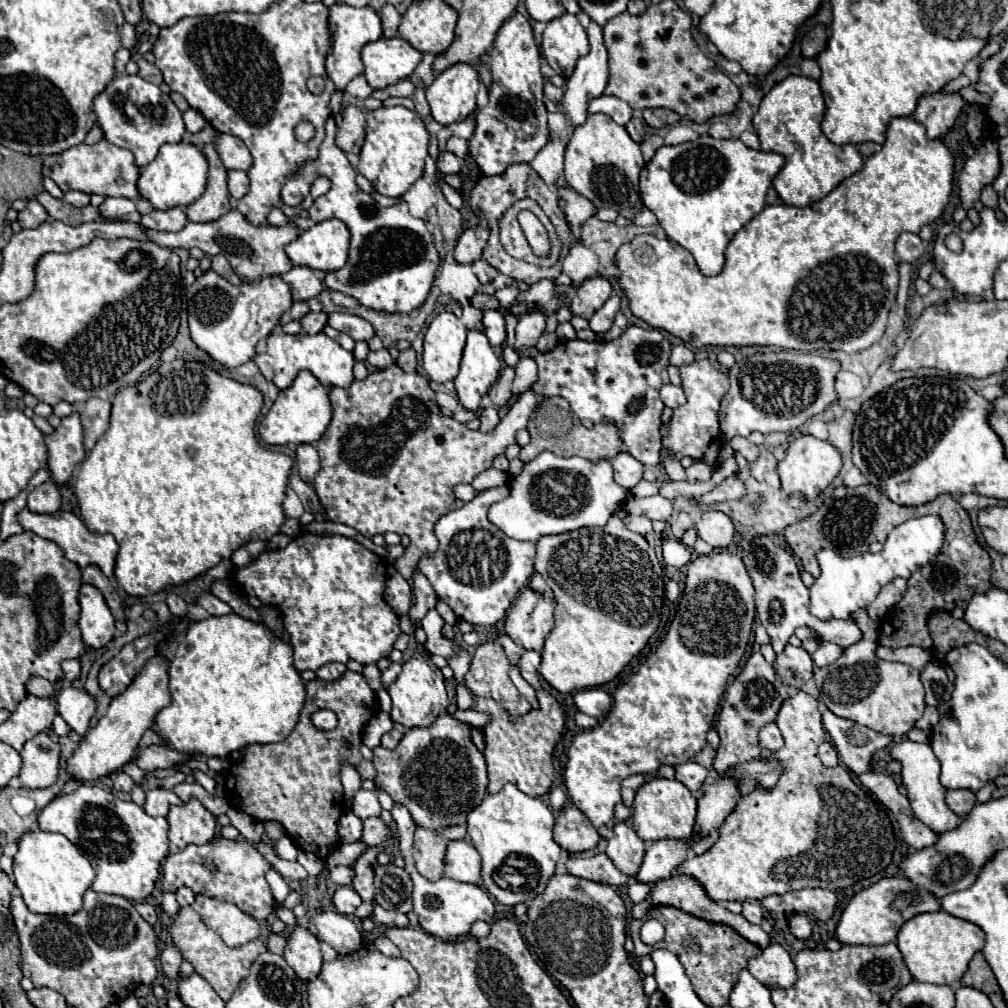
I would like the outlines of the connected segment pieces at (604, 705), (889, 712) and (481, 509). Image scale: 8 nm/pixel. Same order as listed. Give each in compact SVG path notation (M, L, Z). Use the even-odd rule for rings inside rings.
M601 689L577 691L577 693L573 695L573 699L575 699L575 705L577 705L577 709L579 709L581 713L591 715L591 717L595 717L595 719L599 719L599 721L603 721L605 715L607 715L609 709L611 709L611 697L609 697L605 691L601 691Z
M863 615L857 619L857 625L863 629L863 639L847 647L835 663L815 671L813 679L819 689L819 701L837 717L851 719L883 735L903 737L915 727L915 721L921 719L925 709L925 691L919 681L919 671L911 665L883 661L875 655L879 623Z
M493 487L477 493L461 509L445 513L435 523L439 547L435 555L423 555L417 563L421 573L433 585L437 597L447 603L453 613L471 625L497 625L505 619L509 605L519 589L533 575L535 545L507 537L497 525L487 519L487 509L509 495L509 487Z

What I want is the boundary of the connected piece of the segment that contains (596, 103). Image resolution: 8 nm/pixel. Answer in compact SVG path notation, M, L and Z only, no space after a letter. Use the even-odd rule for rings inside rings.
M601 95L589 103L589 113L605 113L609 115L617 125L627 125L627 121L633 117L633 109L615 97Z

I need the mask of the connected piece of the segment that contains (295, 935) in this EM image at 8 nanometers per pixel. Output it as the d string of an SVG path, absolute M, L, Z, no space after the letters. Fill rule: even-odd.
M277 907L275 913L283 923L293 925L293 933L287 939L287 947L285 947L285 955L283 955L285 961L297 973L299 979L305 979L305 981L315 979L319 975L321 963L323 963L317 937L307 927L297 925L297 919L291 909Z

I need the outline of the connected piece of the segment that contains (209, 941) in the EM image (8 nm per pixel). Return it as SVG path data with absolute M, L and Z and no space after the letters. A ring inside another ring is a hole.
M185 905L185 907L179 909L179 915L175 917L169 933L173 937L175 947L181 951L183 959L189 961L195 967L195 973L201 975L217 991L217 995L223 1001L231 999L235 987L249 973L249 967L253 965L253 961L261 953L267 951L267 947L265 947L265 943L261 939L253 939L253 941L249 941L249 943L245 943L241 947L227 947L223 943L223 939L201 921L199 913L191 905Z

